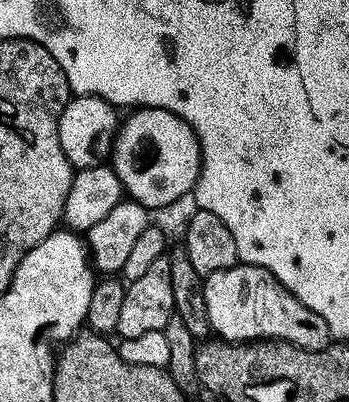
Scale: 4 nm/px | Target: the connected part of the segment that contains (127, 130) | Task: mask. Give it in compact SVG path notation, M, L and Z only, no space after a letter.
M137 107L132 110L133 113L129 118L120 122L117 135L113 138L113 152L111 154L111 164L115 175L121 180L121 188L132 200L135 200L144 205L150 211L161 209L164 205L173 205L180 197L188 198L193 190L197 188L197 179L201 175L201 148L199 147L199 139L195 135L195 131L183 119L179 119L179 115L175 115L166 109L146 109L144 107Z

